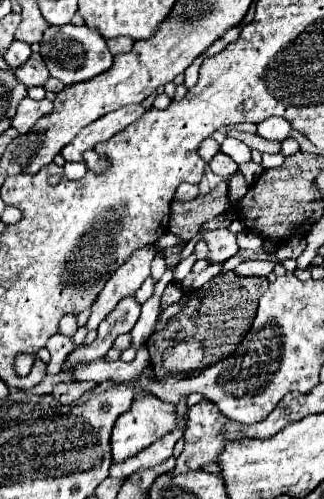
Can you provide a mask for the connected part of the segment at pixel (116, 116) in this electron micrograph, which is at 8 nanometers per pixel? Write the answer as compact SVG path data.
M137 103L137 105L127 105L127 107L121 107L117 111L111 111L103 117L99 117L97 121L93 121L93 125L87 125L69 145L65 145L61 155L65 157L65 161L83 163L85 151L91 151L97 143L111 139L115 133L123 131L133 121L137 121L143 113L145 113L143 105Z

